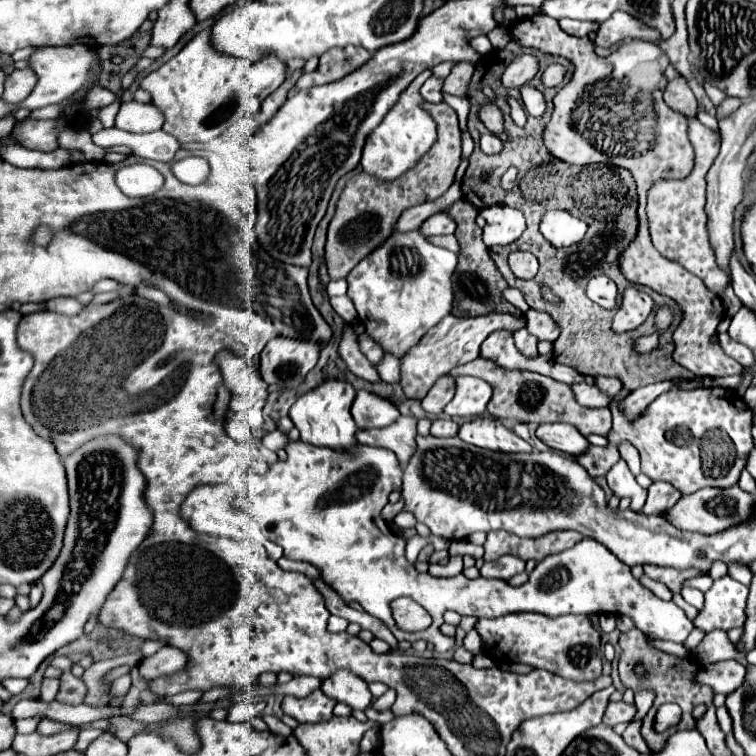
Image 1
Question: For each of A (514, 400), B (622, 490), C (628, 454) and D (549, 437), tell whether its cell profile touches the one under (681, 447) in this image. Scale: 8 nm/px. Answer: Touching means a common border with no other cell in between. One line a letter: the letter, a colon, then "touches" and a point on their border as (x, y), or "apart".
A: touches (612, 419)
B: touches (612, 467)
C: touches (634, 448)
D: touches (583, 452)

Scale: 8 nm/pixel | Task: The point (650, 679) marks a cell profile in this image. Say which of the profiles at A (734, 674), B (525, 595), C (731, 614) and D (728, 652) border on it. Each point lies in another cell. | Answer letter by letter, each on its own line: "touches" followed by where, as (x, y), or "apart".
A: touches (703, 682)
B: touches (642, 632)
C: apart
D: touches (697, 659)

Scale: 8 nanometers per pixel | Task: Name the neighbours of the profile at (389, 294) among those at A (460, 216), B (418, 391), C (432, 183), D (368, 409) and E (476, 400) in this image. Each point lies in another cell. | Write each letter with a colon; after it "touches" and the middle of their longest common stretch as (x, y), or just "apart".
A: touches (452, 285)
B: touches (424, 334)
C: touches (369, 254)
D: apart
E: apart

